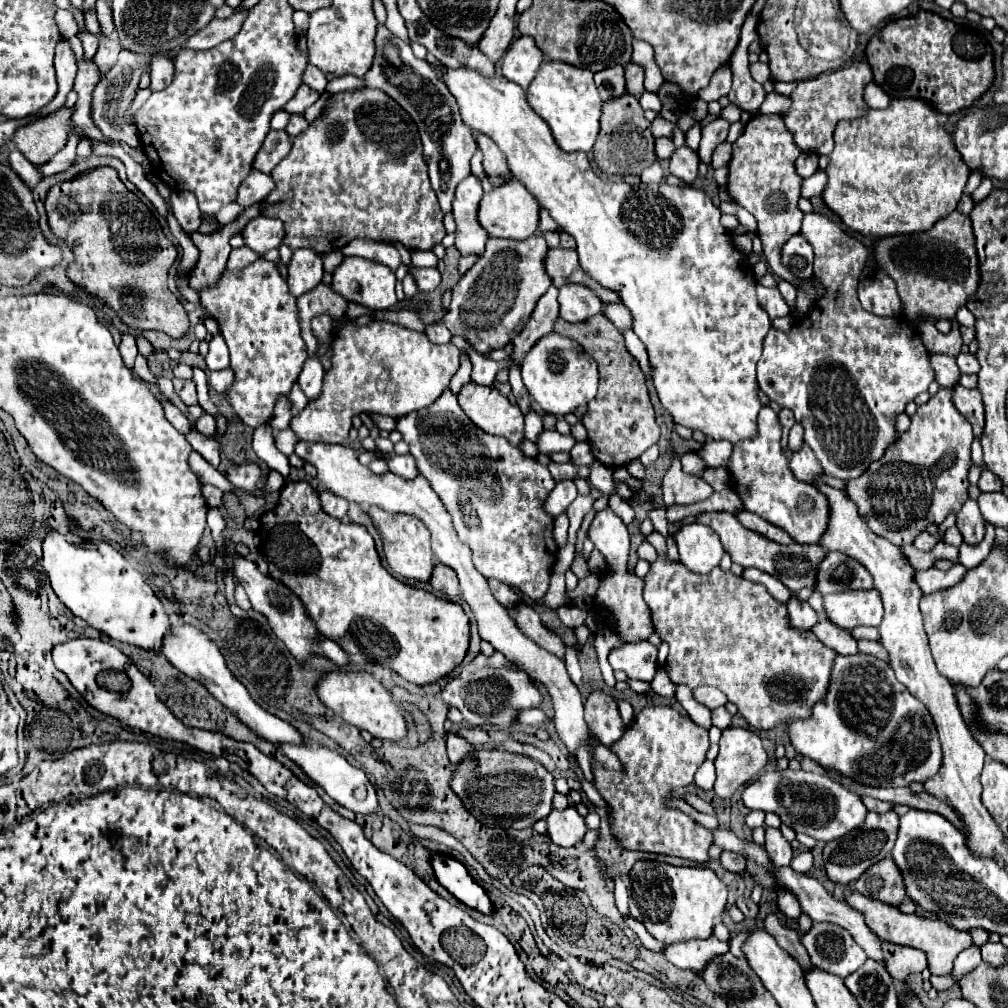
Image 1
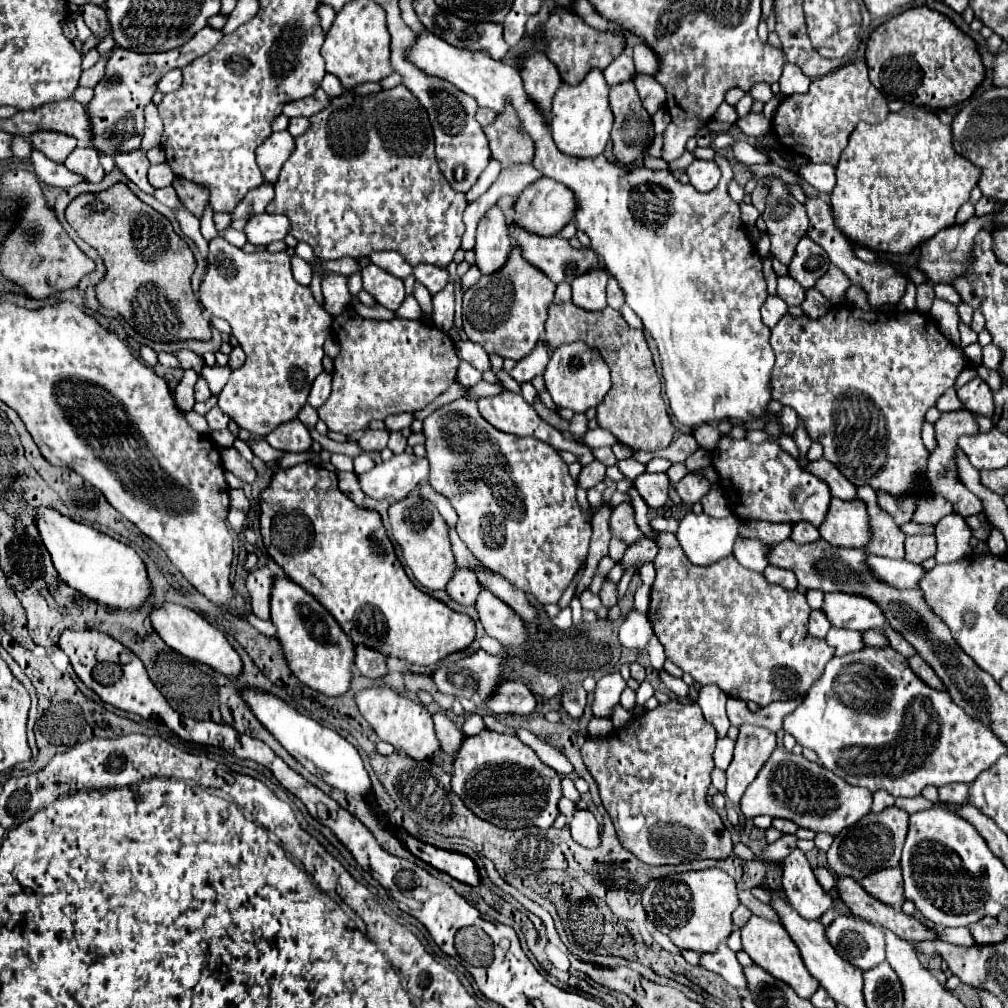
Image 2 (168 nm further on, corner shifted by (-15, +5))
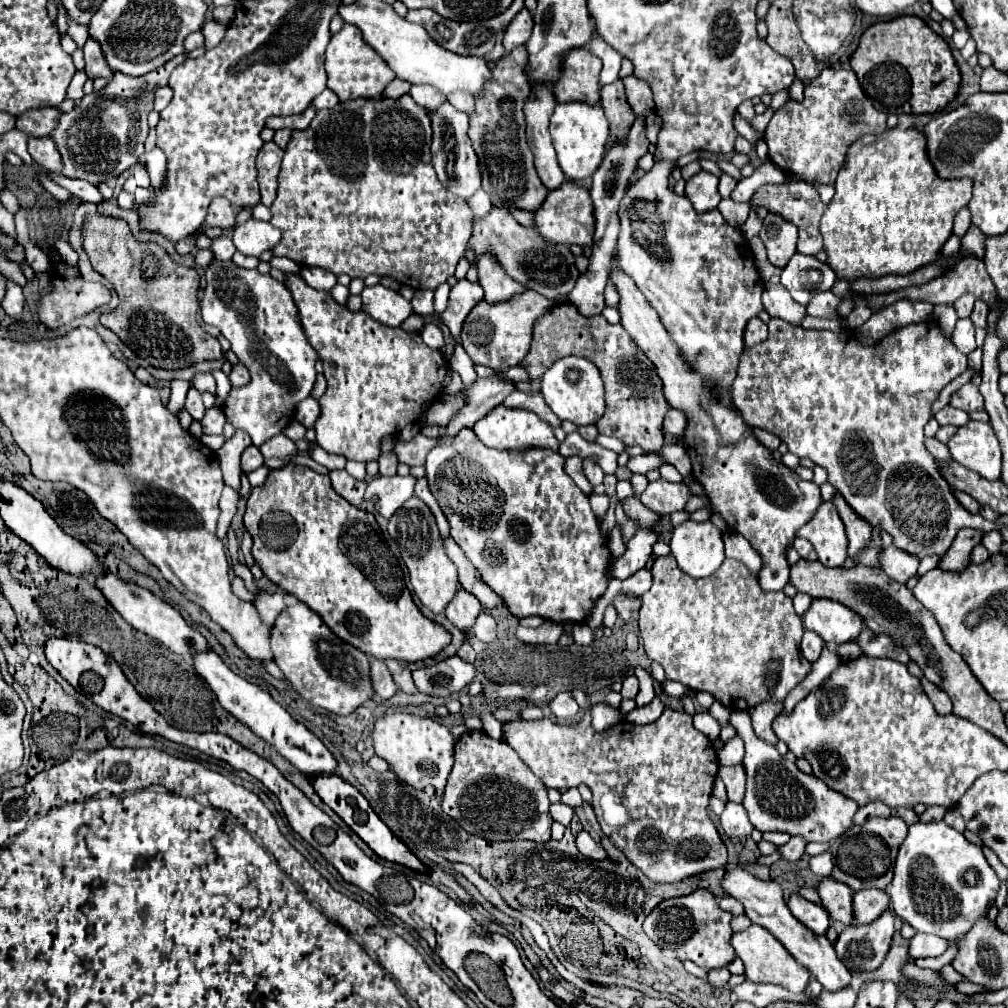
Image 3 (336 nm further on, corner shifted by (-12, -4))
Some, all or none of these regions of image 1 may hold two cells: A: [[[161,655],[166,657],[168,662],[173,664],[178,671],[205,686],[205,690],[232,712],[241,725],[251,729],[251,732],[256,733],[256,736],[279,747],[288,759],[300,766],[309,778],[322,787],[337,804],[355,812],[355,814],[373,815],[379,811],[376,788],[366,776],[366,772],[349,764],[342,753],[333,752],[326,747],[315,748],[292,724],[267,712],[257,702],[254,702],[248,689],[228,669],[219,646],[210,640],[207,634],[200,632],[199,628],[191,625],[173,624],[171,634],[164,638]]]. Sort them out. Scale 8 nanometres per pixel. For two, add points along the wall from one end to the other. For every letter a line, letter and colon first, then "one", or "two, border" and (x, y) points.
A: two, border (307, 742), (303, 744), (282, 743), (278, 746)

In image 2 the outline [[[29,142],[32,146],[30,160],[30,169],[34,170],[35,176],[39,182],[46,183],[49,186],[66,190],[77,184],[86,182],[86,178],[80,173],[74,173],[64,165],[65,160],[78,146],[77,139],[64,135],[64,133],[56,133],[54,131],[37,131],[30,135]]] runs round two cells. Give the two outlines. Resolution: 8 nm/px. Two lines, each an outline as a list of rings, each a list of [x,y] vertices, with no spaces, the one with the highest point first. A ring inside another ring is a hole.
[[[37,131],[30,135],[32,150],[41,151],[51,161],[64,163],[78,146],[77,139],[54,131]]]
[[[32,150],[29,160],[30,169],[34,170],[38,181],[49,186],[66,190],[87,181],[80,173],[70,171],[64,163],[51,161],[41,151]]]

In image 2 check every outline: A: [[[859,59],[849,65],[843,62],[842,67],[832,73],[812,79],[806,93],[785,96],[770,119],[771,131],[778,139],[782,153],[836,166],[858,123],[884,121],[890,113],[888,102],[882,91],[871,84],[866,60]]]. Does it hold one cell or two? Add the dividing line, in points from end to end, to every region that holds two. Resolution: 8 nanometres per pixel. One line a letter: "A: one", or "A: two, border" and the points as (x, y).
A: one

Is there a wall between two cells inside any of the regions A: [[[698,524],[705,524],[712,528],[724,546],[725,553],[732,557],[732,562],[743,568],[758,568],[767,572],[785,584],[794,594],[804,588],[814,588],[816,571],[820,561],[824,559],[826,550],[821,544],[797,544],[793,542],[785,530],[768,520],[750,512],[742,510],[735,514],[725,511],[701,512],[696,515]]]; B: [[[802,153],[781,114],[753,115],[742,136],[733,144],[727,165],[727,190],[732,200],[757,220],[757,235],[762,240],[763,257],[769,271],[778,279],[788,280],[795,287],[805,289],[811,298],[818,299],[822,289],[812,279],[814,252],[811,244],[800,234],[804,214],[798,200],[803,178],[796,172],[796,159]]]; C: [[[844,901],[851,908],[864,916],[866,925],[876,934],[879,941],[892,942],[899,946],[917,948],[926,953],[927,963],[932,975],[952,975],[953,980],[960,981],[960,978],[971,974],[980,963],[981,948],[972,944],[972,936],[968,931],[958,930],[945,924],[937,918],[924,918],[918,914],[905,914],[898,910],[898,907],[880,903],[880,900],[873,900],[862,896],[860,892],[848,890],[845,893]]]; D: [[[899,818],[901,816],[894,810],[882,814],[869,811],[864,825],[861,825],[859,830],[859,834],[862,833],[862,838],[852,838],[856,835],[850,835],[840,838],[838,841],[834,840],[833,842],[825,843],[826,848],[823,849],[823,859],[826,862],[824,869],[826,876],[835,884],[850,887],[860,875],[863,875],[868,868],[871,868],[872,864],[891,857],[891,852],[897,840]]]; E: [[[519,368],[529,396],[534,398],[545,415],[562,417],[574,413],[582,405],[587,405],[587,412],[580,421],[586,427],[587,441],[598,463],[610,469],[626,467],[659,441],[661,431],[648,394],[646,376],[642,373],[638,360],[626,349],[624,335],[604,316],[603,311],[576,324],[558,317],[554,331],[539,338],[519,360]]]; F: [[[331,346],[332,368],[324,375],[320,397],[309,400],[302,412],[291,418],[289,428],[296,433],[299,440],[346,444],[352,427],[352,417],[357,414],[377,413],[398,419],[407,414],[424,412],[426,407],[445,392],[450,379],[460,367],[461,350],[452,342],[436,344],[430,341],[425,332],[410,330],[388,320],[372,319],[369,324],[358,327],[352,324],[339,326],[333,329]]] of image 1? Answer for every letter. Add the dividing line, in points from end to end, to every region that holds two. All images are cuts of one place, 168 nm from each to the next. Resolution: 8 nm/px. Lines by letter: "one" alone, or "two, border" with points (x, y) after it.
A: two, border (735, 514), (735, 517), (745, 527), (766, 538), (783, 544), (793, 543)
B: two, border (799, 233), (791, 235), (782, 245), (779, 252), (780, 262), (798, 279), (811, 279)
C: two, border (972, 945), (964, 949), (954, 959), (950, 970), (951, 973)
D: one
E: two, border (553, 331), (573, 339), (596, 363), (598, 384), (595, 394), (587, 404)
F: one

